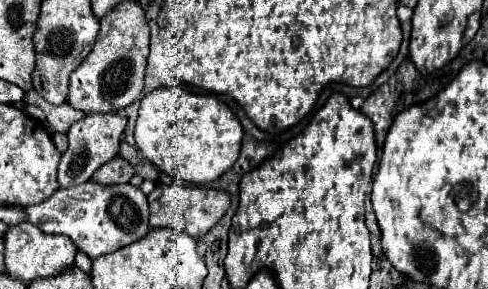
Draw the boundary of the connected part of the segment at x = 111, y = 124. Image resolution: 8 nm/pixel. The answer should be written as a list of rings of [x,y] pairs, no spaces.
[[[100,113],[100,115],[86,115],[78,123],[74,123],[68,131],[68,149],[62,153],[62,161],[58,165],[58,183],[60,187],[72,187],[90,181],[94,169],[102,167],[106,161],[114,159],[120,149],[120,137],[126,129],[126,117],[118,113]]]

